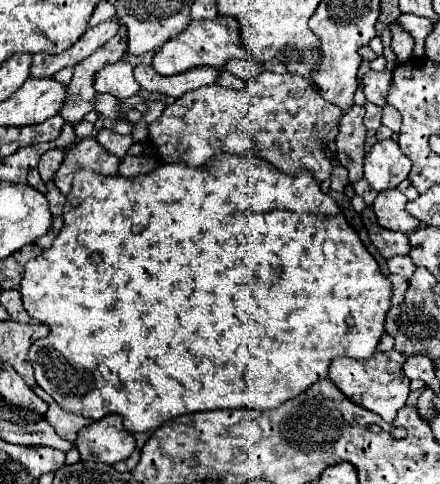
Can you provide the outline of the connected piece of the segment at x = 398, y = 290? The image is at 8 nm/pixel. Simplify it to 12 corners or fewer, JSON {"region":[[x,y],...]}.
{"region":[[390,275],[392,281],[392,305],[404,301],[408,281]]}

